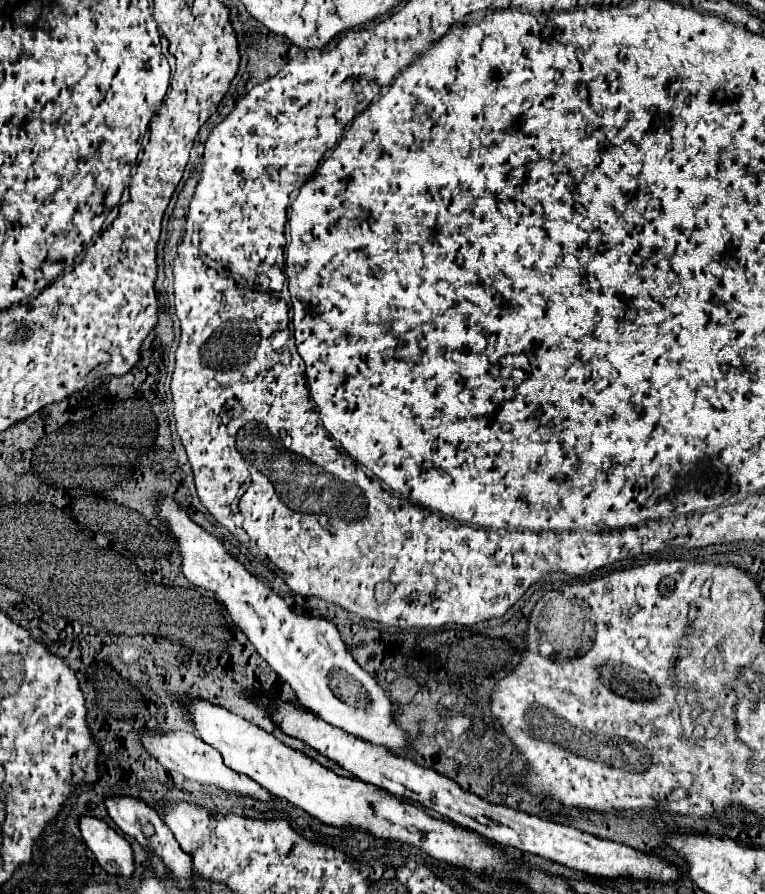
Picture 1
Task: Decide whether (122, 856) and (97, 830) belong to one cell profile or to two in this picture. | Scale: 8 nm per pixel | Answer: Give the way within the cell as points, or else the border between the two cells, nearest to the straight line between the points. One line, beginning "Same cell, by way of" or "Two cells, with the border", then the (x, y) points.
Same cell, by way of (104, 845)

